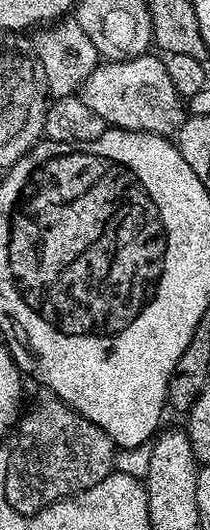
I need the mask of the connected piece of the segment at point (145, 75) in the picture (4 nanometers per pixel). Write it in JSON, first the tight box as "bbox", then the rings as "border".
{"bbox":[77,55,185,134],"border":[[[144,55],[124,61],[104,60],[85,79],[77,96],[83,100],[107,126],[113,129],[128,129],[142,133],[174,134],[185,120],[184,98],[169,79],[167,62],[162,56]]]}

